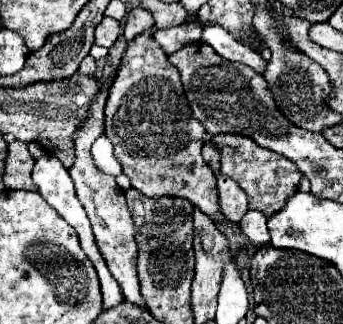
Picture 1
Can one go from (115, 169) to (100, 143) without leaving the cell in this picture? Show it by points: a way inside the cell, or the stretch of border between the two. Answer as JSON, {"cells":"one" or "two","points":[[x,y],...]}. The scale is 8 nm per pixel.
{"cells":"one","points":[[103,156]]}

